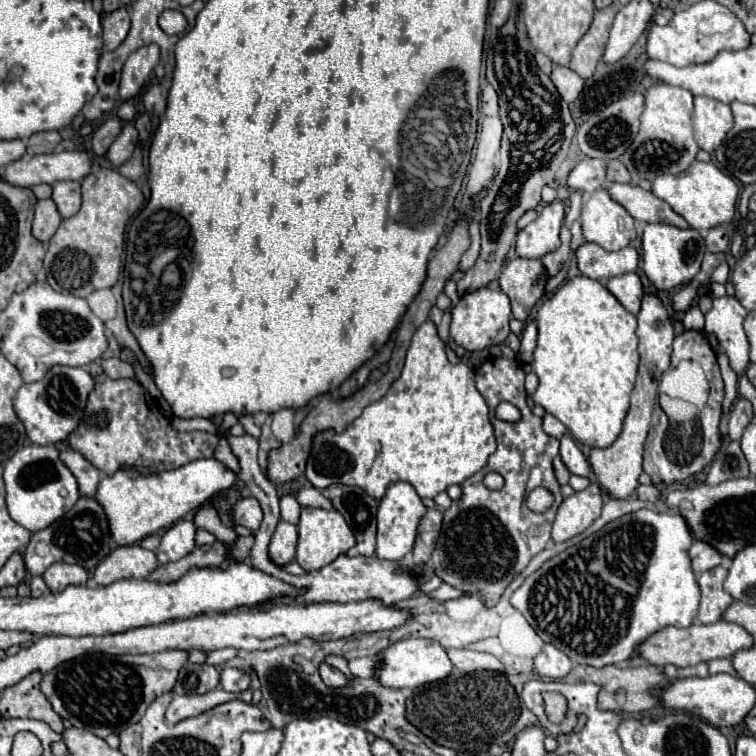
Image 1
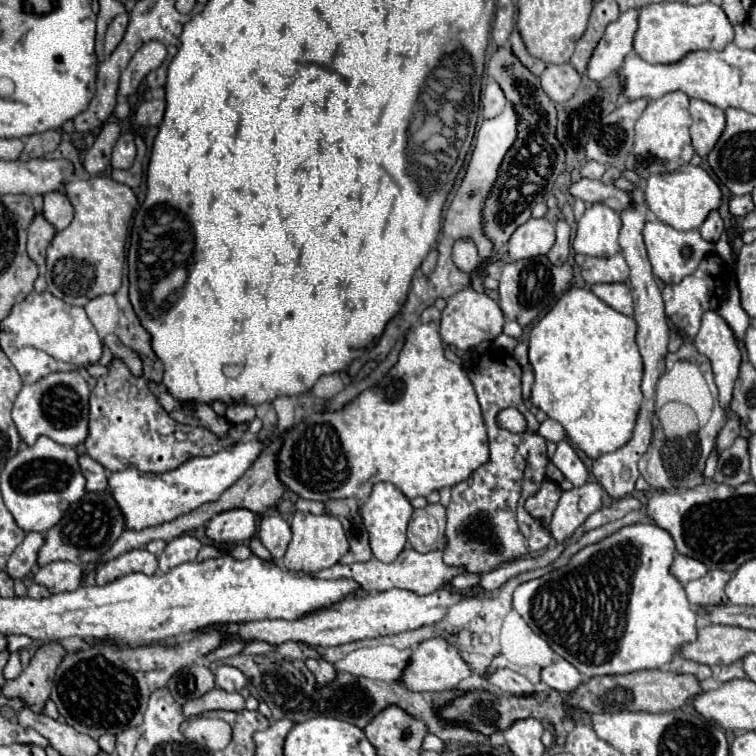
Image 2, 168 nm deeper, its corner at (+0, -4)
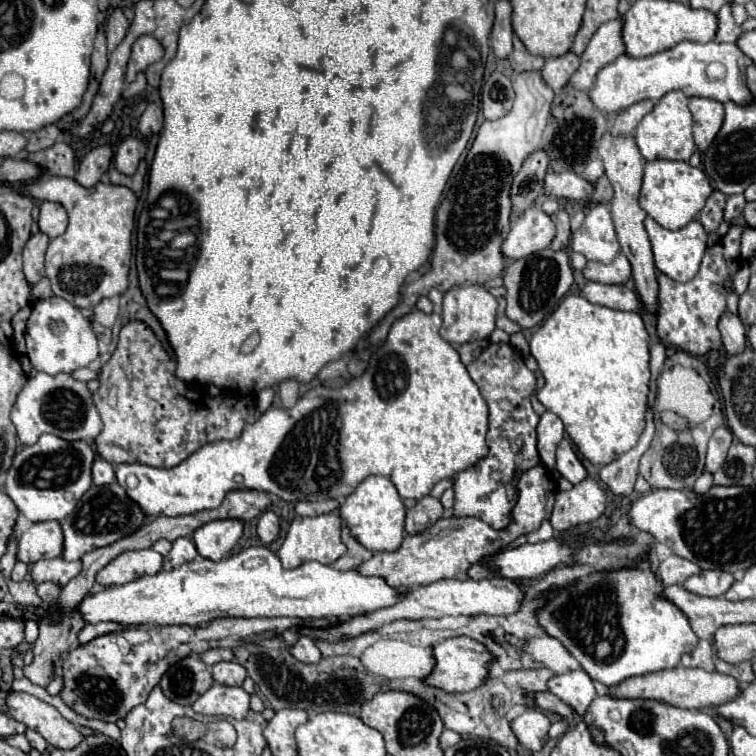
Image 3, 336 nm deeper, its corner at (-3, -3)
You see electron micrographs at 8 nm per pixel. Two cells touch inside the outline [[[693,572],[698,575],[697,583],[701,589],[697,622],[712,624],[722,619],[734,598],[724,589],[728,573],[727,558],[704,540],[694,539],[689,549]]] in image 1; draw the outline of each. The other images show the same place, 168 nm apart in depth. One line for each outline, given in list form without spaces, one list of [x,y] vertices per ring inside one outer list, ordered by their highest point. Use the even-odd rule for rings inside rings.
[[[694,539],[691,549],[689,549],[693,572],[695,575],[712,570],[716,566],[727,564],[728,560],[723,554],[719,553],[711,544],[704,540]]]
[[[724,564],[698,574],[701,604],[698,608],[697,622],[702,624],[718,622],[722,619],[724,610],[734,602],[734,598],[724,589],[727,573],[728,566]]]

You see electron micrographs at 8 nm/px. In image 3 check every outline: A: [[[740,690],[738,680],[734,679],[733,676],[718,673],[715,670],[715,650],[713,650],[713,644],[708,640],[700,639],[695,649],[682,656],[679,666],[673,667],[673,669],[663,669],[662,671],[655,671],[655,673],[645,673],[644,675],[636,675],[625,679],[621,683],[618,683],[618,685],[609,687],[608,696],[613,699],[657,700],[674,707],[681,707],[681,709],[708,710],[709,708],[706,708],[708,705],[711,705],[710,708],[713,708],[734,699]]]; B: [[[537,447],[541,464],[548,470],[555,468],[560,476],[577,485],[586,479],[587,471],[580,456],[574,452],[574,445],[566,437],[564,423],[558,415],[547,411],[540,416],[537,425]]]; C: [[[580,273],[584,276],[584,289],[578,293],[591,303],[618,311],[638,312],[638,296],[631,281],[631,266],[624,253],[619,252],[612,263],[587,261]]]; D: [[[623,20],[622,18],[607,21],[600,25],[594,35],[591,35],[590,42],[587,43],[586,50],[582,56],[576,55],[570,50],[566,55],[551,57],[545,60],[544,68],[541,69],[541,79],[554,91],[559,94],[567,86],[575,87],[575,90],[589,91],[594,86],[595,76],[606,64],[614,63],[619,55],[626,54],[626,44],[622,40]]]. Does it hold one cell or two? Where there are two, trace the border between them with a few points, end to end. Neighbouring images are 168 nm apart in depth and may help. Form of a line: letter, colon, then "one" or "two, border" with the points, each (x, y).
A: two, border (679, 666), (698, 667), (709, 671), (714, 670)
B: two, border (565, 436), (555, 450), (555, 467)
C: two, border (584, 281), (594, 280), (609, 284), (627, 284)
D: two, border (581, 56), (578, 67), (570, 77), (569, 83)

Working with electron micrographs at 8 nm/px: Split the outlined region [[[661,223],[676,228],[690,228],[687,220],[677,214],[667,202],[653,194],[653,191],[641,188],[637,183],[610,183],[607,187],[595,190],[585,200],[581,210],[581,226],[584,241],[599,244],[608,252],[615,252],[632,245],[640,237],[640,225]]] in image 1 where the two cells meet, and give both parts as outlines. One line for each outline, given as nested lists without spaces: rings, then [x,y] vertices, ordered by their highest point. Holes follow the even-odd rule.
[[[637,183],[607,184],[613,200],[619,202],[635,218],[639,225],[644,223],[661,223],[676,228],[690,228],[687,220],[677,214],[667,202],[653,194],[653,191],[641,188]]]
[[[607,187],[595,190],[581,210],[584,241],[599,244],[608,252],[632,245],[640,237],[640,225],[624,206],[613,200]]]

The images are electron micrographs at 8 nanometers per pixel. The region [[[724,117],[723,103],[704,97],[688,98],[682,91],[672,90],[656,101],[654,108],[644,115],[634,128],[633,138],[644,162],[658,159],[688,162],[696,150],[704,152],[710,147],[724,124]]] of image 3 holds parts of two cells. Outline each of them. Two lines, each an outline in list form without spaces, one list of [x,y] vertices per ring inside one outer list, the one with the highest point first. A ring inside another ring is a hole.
[[[679,90],[666,93],[654,108],[644,115],[637,127],[634,128],[633,138],[644,162],[667,159],[669,161],[688,162],[697,150],[693,139],[693,117],[689,109],[689,98]]]
[[[704,97],[689,98],[689,109],[693,117],[693,139],[699,152],[704,152],[724,124],[725,107],[723,103]]]

